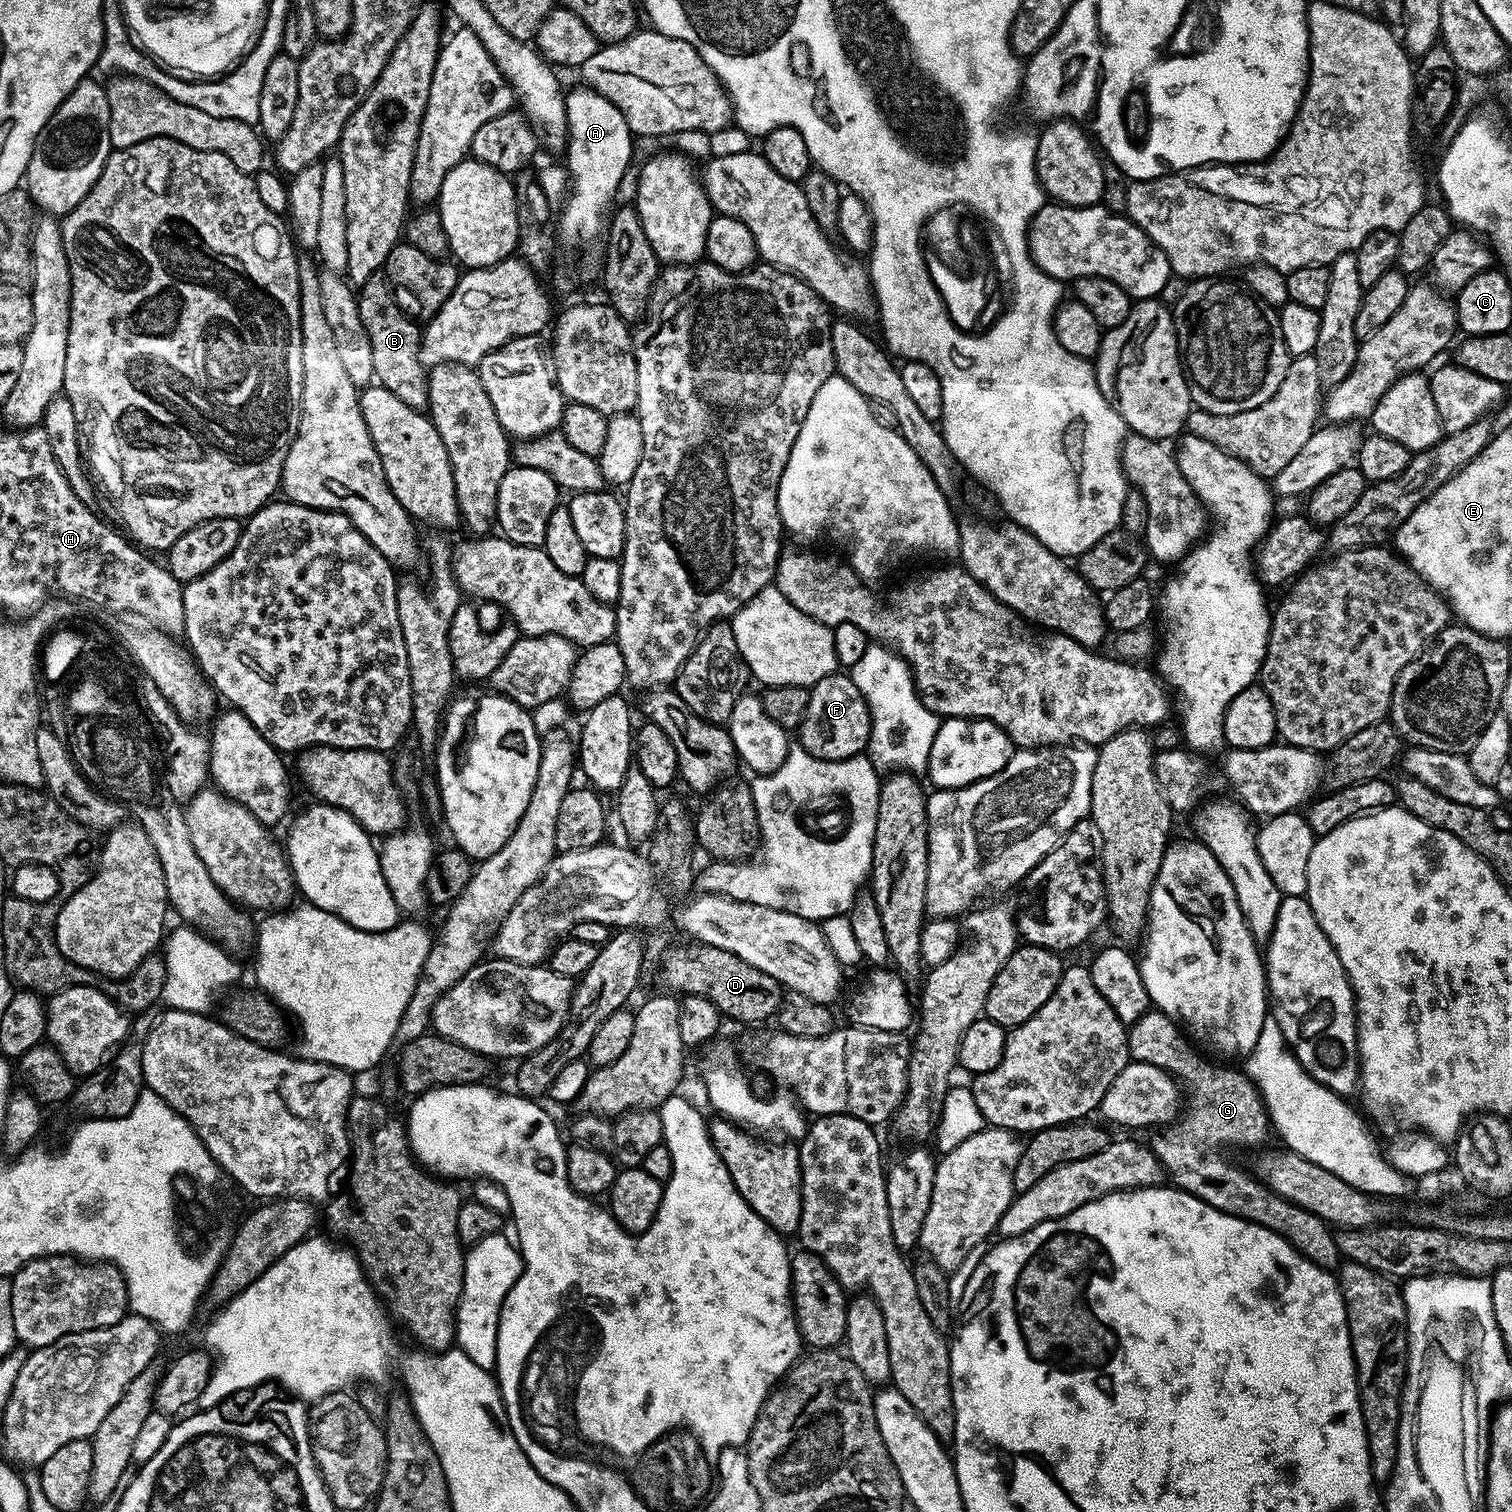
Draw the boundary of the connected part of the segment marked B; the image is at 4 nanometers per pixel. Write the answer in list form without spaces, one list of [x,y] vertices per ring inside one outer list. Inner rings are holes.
[[[383,275],[371,276],[365,284],[359,285],[356,301],[362,326],[366,326],[366,334],[370,334],[375,379],[383,388],[402,398],[406,406],[427,409],[429,373],[420,360],[421,325],[400,309],[396,293]]]

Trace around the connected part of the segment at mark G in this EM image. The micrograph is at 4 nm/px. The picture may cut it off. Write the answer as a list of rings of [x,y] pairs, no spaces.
[[[1150,1010],[1146,1014],[1142,1014],[1142,1018],[1138,1018],[1130,1025],[1128,1028],[1128,1054],[1133,1061],[1141,1060],[1175,1074],[1186,1089],[1186,1111],[1175,1122],[1161,1127],[1155,1133],[1157,1136],[1150,1141],[1152,1152],[1164,1165],[1167,1179],[1180,1191],[1190,1192],[1202,1202],[1206,1202],[1226,1214],[1274,1230],[1274,1234],[1286,1238],[1286,1242],[1290,1242],[1290,1246],[1294,1246],[1294,1250],[1298,1250],[1319,1268],[1335,1269],[1341,1263],[1342,1257],[1336,1245],[1336,1232],[1329,1224],[1322,1218],[1310,1214],[1310,1210],[1302,1210],[1302,1206],[1282,1198],[1276,1192],[1271,1192],[1263,1182],[1256,1179],[1251,1171],[1243,1172],[1238,1165],[1231,1164],[1220,1153],[1219,1144],[1261,1143],[1260,1145],[1263,1145],[1265,1143],[1263,1140],[1267,1138],[1268,1132],[1270,1136],[1268,1107],[1265,1106],[1264,1099],[1260,1097],[1260,1091],[1256,1088],[1256,1083],[1249,1078],[1247,1071],[1240,1069],[1239,1072],[1236,1069],[1239,1067],[1225,1066],[1223,1063],[1220,1063],[1221,1065],[1211,1064],[1210,1061],[1203,1060],[1199,1056],[1201,1053],[1194,1047],[1193,1041],[1182,1031],[1181,1025],[1159,1010]]]

